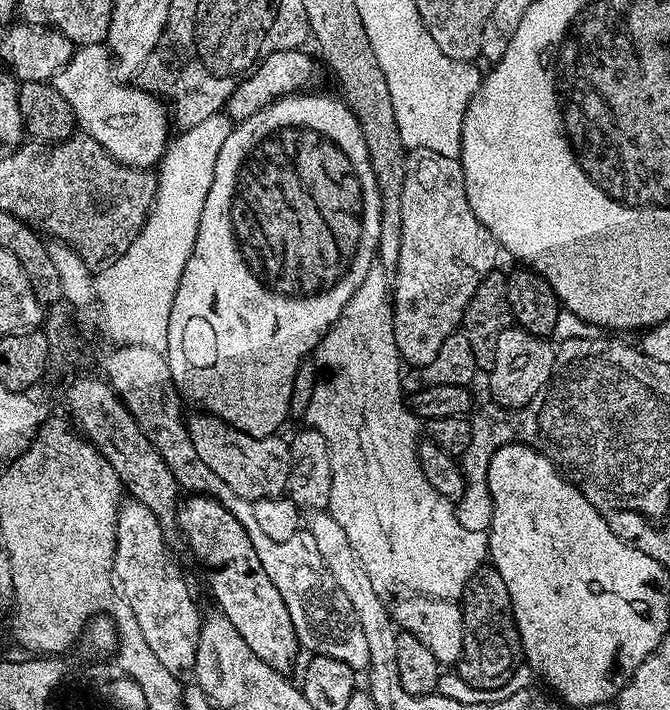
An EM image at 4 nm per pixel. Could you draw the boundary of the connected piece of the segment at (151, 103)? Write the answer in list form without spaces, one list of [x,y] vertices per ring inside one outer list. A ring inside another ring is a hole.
[[[103,43],[86,44],[73,51],[70,62],[66,62],[66,66],[61,72],[56,73],[54,83],[58,94],[62,94],[62,98],[66,98],[66,102],[70,102],[70,110],[74,110],[76,123],[82,129],[83,135],[94,138],[94,142],[101,144],[125,168],[151,169],[153,166],[159,165],[160,158],[170,143],[170,135],[168,136],[169,109],[167,112],[160,105],[163,104],[161,97],[145,92],[139,86],[127,88],[126,85],[112,80],[112,68],[114,69],[113,61]]]

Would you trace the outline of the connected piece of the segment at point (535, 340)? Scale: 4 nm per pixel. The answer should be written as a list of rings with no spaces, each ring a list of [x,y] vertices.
[[[515,326],[502,330],[498,337],[498,350],[494,350],[494,366],[487,373],[488,384],[492,387],[491,399],[495,403],[509,410],[522,410],[544,391],[556,361],[556,348],[548,343],[545,337]]]

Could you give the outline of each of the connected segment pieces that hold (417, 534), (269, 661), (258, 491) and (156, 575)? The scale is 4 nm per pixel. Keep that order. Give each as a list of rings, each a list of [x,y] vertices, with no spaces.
[[[378,262],[372,265],[362,286],[354,290],[331,330],[320,339],[314,363],[318,375],[306,420],[311,428],[322,434],[322,438],[326,438],[328,447],[332,481],[326,511],[338,526],[342,526],[342,530],[346,530],[346,538],[350,538],[350,546],[354,546],[358,558],[362,558],[362,566],[366,566],[374,590],[388,598],[411,594],[459,601],[468,579],[485,567],[488,534],[466,530],[466,526],[458,522],[453,501],[438,494],[438,490],[426,482],[422,466],[418,466],[416,446],[422,436],[422,424],[406,403],[402,361],[392,329],[390,280]]]
[[[188,494],[179,501],[175,527],[180,528],[189,550],[196,555],[197,562],[204,568],[212,568],[208,572],[208,588],[212,591],[217,606],[220,607],[217,609],[230,622],[230,626],[234,626],[234,630],[242,634],[242,642],[246,642],[246,646],[250,646],[250,650],[254,650],[254,654],[262,658],[266,666],[285,674],[291,673],[296,652],[301,651],[294,622],[290,622],[290,610],[286,610],[286,602],[282,602],[282,594],[278,594],[274,582],[270,582],[270,577],[262,567],[250,538],[246,538],[246,530],[242,530],[242,524],[212,496]]]
[[[200,410],[197,416],[188,416],[188,433],[194,442],[194,450],[234,494],[247,500],[261,500],[281,495],[288,487],[288,440],[279,436],[251,436],[225,424],[216,416]]]
[[[125,499],[116,514],[112,575],[120,599],[132,611],[134,622],[138,622],[138,630],[142,630],[142,638],[146,638],[146,646],[150,646],[154,658],[158,658],[166,670],[183,674],[196,663],[196,643],[200,637],[202,614],[196,610],[192,592],[168,553],[164,536],[166,529],[153,512],[146,510],[142,502]]]

